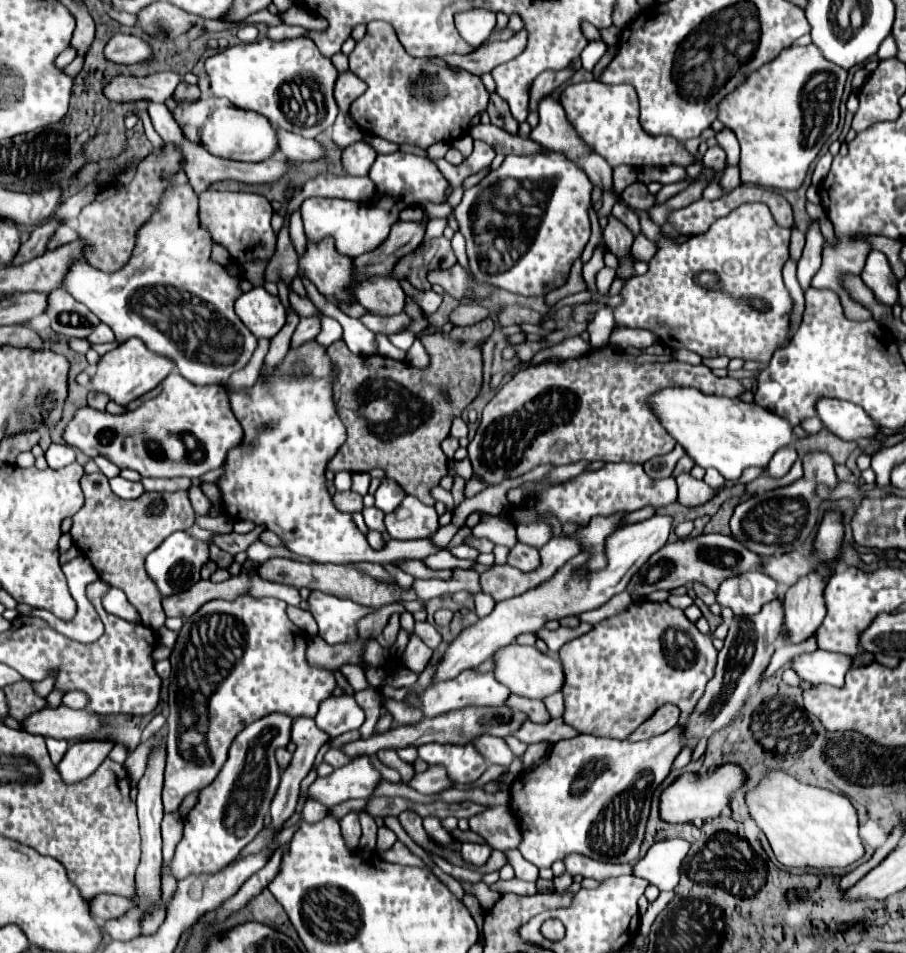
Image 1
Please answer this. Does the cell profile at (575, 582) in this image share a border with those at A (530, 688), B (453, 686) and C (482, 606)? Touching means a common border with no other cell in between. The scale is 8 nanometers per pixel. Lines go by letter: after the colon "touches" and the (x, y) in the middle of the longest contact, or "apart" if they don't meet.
A: touches (502, 647)
B: touches (454, 677)
C: touches (488, 614)

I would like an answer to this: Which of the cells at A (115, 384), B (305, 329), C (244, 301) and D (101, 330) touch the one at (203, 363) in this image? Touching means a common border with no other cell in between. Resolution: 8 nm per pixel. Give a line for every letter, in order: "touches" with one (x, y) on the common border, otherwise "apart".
A: touches (151, 350)
B: apart
C: touches (241, 320)
D: touches (110, 328)

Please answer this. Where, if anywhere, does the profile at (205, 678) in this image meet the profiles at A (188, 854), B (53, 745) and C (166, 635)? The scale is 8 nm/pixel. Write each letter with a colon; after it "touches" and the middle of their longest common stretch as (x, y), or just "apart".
A: touches (237, 734)
B: apart
C: touches (176, 640)

